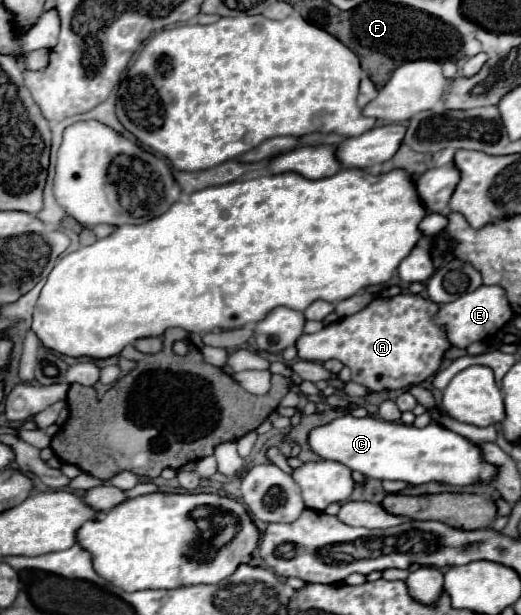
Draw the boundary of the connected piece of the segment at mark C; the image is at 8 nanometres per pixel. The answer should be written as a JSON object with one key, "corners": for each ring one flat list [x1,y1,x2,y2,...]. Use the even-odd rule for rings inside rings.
{"corners":[[347,413,327,425,311,429,307,445,321,459,343,463,351,471,359,471,365,477,373,479,407,481,411,485,421,485,429,481,471,485,477,481,491,481,495,477,495,467,481,459,481,451,477,445,435,423,419,429,403,423,389,423,377,417,357,419]]}

